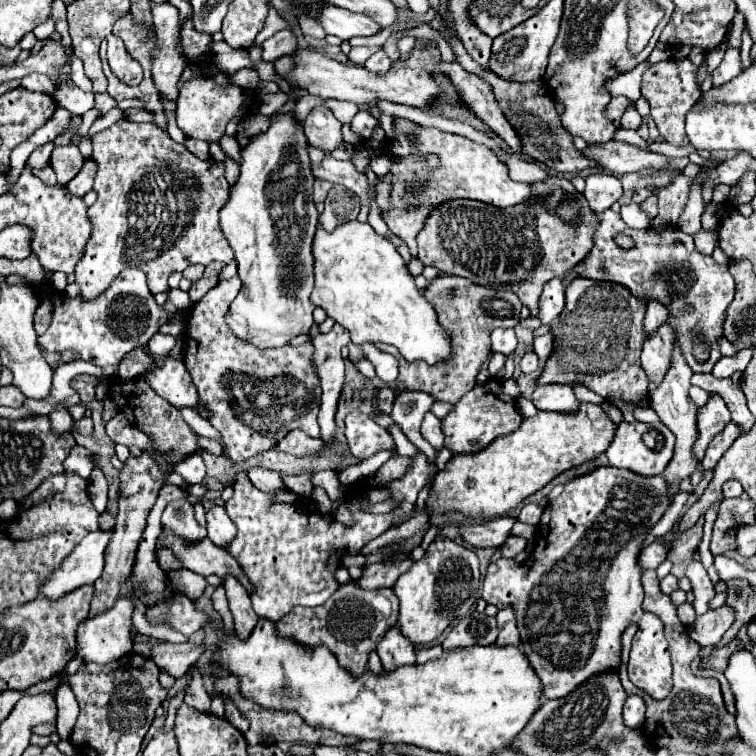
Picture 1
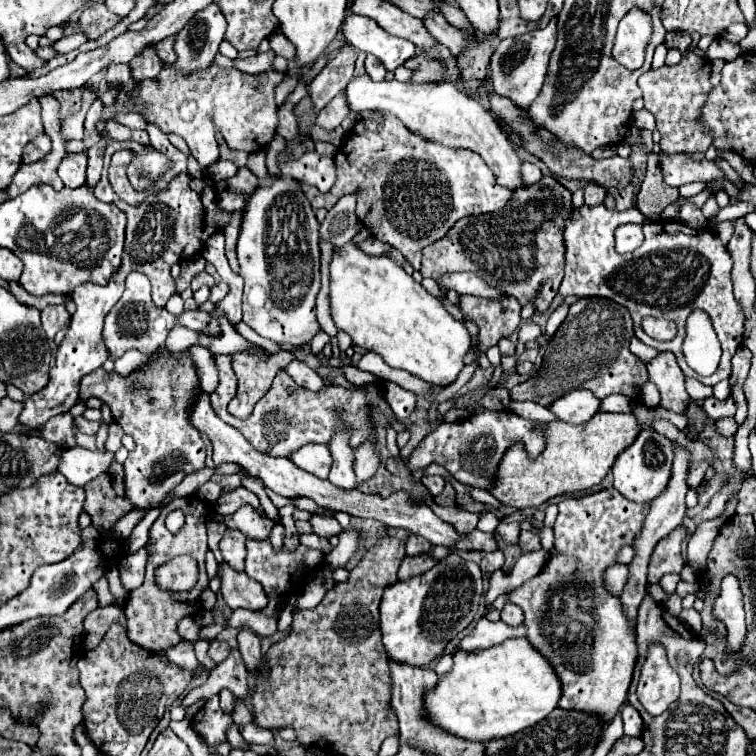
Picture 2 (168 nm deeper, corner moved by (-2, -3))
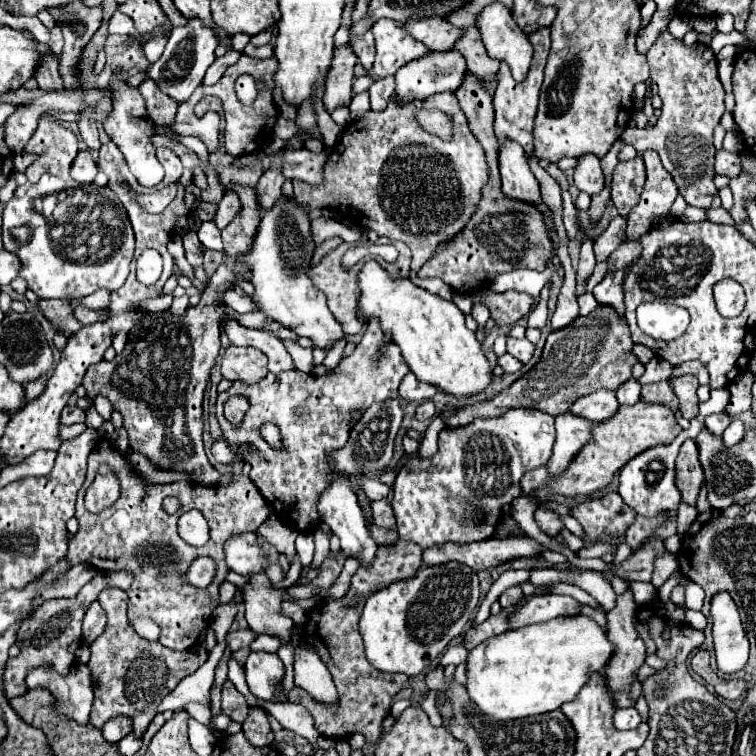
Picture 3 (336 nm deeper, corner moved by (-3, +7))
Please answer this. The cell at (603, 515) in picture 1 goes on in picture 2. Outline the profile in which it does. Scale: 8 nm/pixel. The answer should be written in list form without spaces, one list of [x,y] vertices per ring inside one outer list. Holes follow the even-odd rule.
[[[606,488],[584,498],[566,498],[558,504],[558,510],[560,512],[554,524],[556,554],[548,560],[538,576],[518,586],[510,594],[510,600],[524,610],[528,640],[536,650],[540,650],[540,654],[546,654],[560,676],[560,708],[594,714],[602,720],[602,730],[606,730],[614,716],[620,712],[620,706],[626,702],[628,686],[632,682],[634,666],[638,660],[638,648],[634,642],[634,626],[628,622],[628,618],[624,618],[624,612],[620,610],[620,598],[606,594],[602,576],[604,570],[614,564],[620,546],[630,544],[632,538],[640,532],[640,526],[648,514],[648,506],[628,502],[626,498],[620,498],[618,490]]]

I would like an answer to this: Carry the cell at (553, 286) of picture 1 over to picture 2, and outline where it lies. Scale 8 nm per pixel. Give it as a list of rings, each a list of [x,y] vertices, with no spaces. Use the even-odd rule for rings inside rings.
[[[604,204],[582,206],[572,210],[564,226],[564,246],[566,246],[566,274],[564,274],[564,294],[574,294],[578,298],[600,296],[610,298],[624,308],[628,308],[634,334],[648,346],[654,346],[658,352],[672,352],[678,366],[686,376],[698,378],[698,374],[684,362],[682,342],[686,333],[686,318],[694,310],[704,310],[714,326],[714,332],[722,344],[722,360],[718,370],[702,378],[704,384],[714,386],[720,380],[730,376],[730,360],[744,340],[744,310],[732,296],[732,254],[722,244],[718,234],[710,228],[694,230],[678,220],[646,220],[640,210],[628,208],[624,212],[608,210]],[[622,224],[642,224],[644,244],[628,254],[618,254],[614,248],[614,230]],[[644,316],[668,318],[678,324],[678,336],[672,342],[652,340],[640,326]]]

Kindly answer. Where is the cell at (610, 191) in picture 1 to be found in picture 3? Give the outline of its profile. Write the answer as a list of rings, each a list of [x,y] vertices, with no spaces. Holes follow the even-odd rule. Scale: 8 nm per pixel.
[[[585,154],[579,160],[581,162],[575,166],[575,186],[579,190],[587,192],[589,196],[595,196],[605,186],[603,172],[599,166],[599,158],[593,154]]]

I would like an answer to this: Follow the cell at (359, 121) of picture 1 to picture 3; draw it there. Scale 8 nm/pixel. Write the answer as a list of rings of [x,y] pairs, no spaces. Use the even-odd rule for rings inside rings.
[[[441,92],[429,96],[425,100],[401,104],[395,96],[389,98],[387,108],[381,112],[367,110],[359,120],[351,122],[341,140],[335,144],[329,160],[325,164],[325,180],[319,186],[309,186],[305,182],[293,180],[293,190],[299,202],[305,202],[309,210],[313,208],[333,208],[341,212],[353,224],[361,224],[363,228],[375,230],[379,236],[387,236],[391,240],[405,242],[413,252],[411,270],[419,270],[433,250],[453,238],[471,214],[477,210],[481,200],[481,190],[489,180],[489,164],[485,160],[485,150],[481,148],[479,140],[467,128],[465,114],[461,112],[459,103],[453,92]],[[415,108],[441,108],[443,112],[451,114],[455,120],[455,134],[451,140],[441,140],[429,132],[423,132],[415,120]]]

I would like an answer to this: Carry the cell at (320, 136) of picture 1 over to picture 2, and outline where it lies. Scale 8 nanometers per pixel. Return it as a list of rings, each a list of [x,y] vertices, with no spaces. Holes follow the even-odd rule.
[[[340,92],[340,94],[336,94],[334,100],[318,114],[318,122],[316,122],[316,124],[322,126],[322,128],[328,128],[328,130],[338,128],[340,122],[342,122],[350,112],[352,112],[352,110],[348,108],[348,102],[346,102],[344,92]]]

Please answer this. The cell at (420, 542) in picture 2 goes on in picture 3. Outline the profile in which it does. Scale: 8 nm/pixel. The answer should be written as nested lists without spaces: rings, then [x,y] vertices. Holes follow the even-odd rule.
[[[531,408],[505,412],[505,416],[489,420],[473,420],[461,428],[443,428],[439,432],[439,452],[433,458],[409,458],[395,478],[393,510],[397,518],[397,532],[403,540],[415,542],[421,548],[431,548],[445,542],[473,542],[487,540],[495,534],[495,526],[501,518],[501,506],[509,504],[521,494],[519,480],[525,470],[543,466],[551,458],[555,444],[555,420]]]

